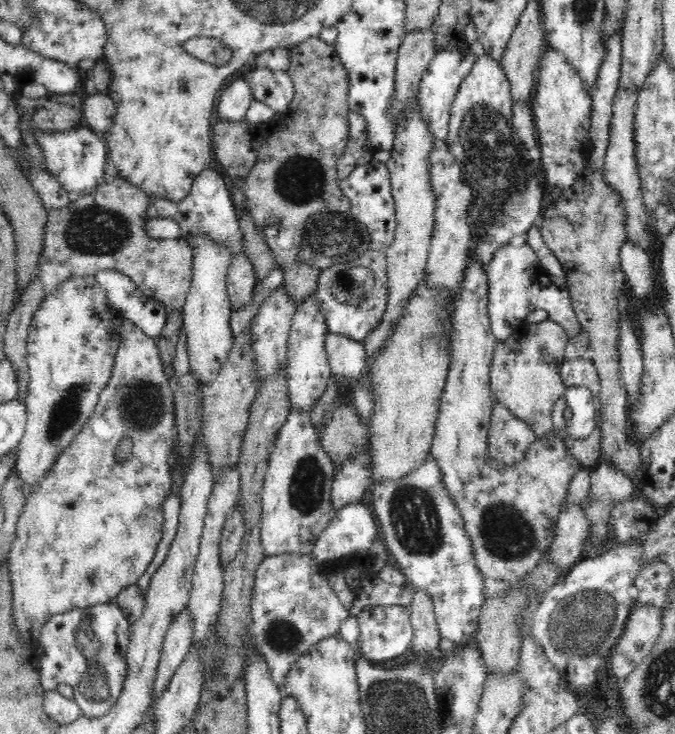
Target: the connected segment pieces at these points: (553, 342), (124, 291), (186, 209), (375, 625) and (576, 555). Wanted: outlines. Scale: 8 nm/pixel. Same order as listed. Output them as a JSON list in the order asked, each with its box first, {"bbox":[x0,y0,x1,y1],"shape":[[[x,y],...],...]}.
[{"bbox":[488,319,570,437],"shape":[[[546,319],[540,323],[523,324],[517,333],[510,335],[504,342],[497,341],[494,348],[488,380],[493,398],[516,418],[524,421],[537,437],[554,433],[554,404],[562,395],[570,393],[560,374],[568,342],[568,335],[562,325]]]},{"bbox":[94,270,167,338],"shape":[[[102,270],[94,276],[122,318],[128,319],[150,338],[156,338],[163,331],[167,310],[162,302],[144,296],[130,277],[117,270]]]},{"bbox":[146,165,243,257],"shape":[[[214,165],[206,167],[198,174],[190,192],[180,202],[164,199],[160,195],[152,195],[146,218],[172,218],[180,224],[182,236],[187,240],[190,240],[192,235],[206,235],[230,250],[232,257],[236,253],[243,252],[243,234],[239,230],[239,218],[231,200],[227,179]]]},{"bbox":[356,605,414,661],"shape":[[[392,605],[392,606],[366,606],[357,616],[357,623],[360,634],[356,647],[359,653],[369,661],[385,661],[398,658],[408,652],[414,629],[411,625],[411,605]]]},{"bbox":[546,504,590,571],"shape":[[[570,504],[568,510],[559,514],[554,543],[546,550],[547,560],[566,571],[581,561],[584,542],[590,538],[590,525],[584,509]]]}]

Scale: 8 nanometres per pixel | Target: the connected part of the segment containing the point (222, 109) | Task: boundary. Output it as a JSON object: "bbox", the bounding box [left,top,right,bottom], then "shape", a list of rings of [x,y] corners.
{"bbox":[217,79,253,121],"shape":[[[230,79],[220,90],[217,114],[220,119],[228,121],[242,120],[252,100],[253,92],[246,79]]]}

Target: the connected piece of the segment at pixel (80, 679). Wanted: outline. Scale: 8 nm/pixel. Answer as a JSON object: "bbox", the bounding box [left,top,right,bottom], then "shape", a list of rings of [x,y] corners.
{"bbox":[39,600,131,718],"shape":[[[115,600],[97,604],[85,609],[74,609],[64,614],[54,614],[47,619],[39,633],[39,646],[43,650],[40,656],[39,675],[44,691],[57,689],[59,684],[68,684],[74,691],[74,700],[86,718],[102,718],[120,699],[127,675],[127,648],[129,645],[131,624]]]}

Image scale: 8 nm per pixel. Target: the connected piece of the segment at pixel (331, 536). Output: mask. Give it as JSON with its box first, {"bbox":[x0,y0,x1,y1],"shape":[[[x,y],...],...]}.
{"bbox":[312,504,378,564],"shape":[[[349,504],[337,510],[336,516],[320,534],[312,555],[318,564],[335,558],[349,559],[356,552],[371,551],[376,538],[378,538],[378,525],[376,525],[372,512],[362,504],[356,504],[356,506]]]}

